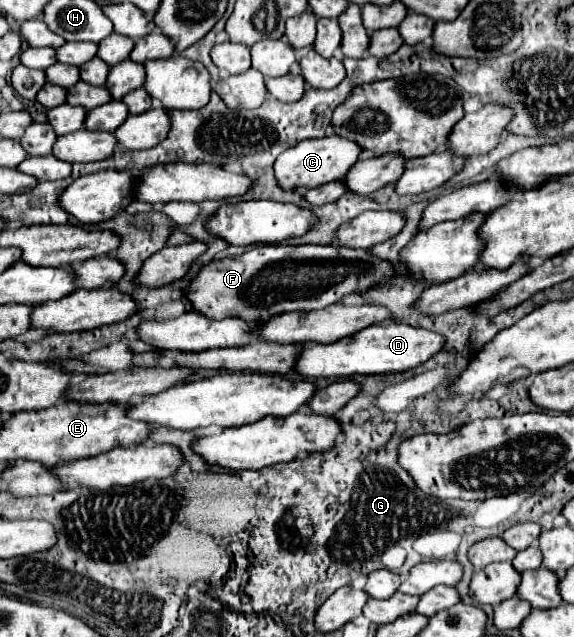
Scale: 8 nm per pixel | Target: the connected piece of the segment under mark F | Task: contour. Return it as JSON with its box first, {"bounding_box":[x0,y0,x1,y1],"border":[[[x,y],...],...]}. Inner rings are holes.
{"bounding_box":[183,245,393,321],"border":[[[257,245],[239,257],[213,259],[183,289],[193,311],[209,319],[239,317],[267,321],[287,311],[315,311],[337,303],[347,293],[363,293],[389,279],[393,267],[365,249],[337,245]]]}

